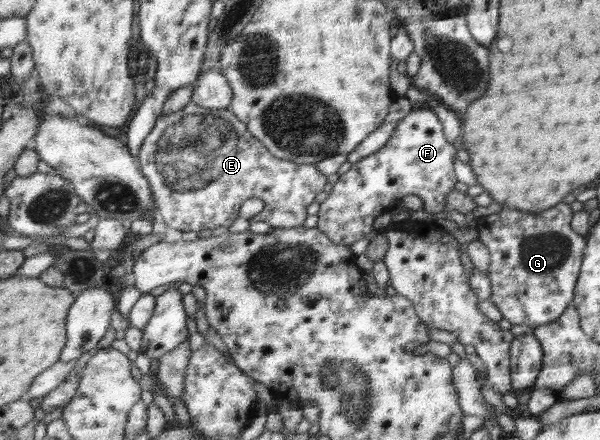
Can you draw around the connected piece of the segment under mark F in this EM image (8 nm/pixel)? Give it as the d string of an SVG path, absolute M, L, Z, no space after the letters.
M429 104L418 109L413 108L400 121L385 146L352 164L351 168L341 174L338 181L331 185L327 198L319 204L317 227L335 243L350 246L355 241L363 239L365 235L369 235L373 231L375 217L379 217L387 207L391 207L395 201L399 201L405 195L417 195L423 201L423 211L440 216L446 206L445 198L457 183L453 173L455 156L455 147L445 141L442 123L437 114L430 109Z

